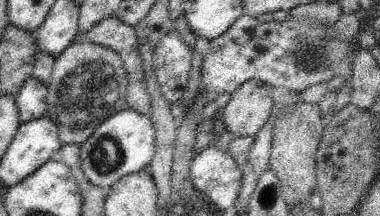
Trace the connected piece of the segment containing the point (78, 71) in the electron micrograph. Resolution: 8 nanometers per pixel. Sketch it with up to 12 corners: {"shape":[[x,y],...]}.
{"shape":[[72,43],[55,58],[45,115],[82,145],[126,107],[114,49]]}

